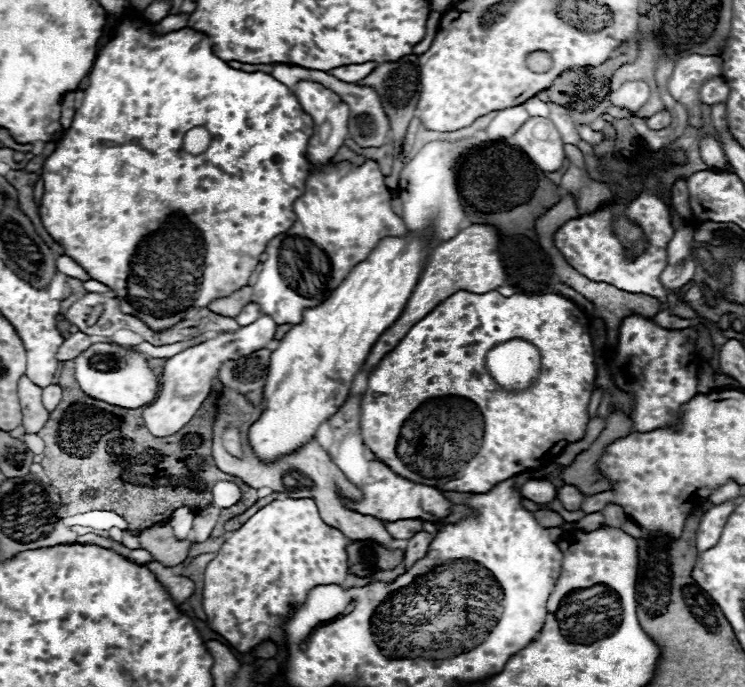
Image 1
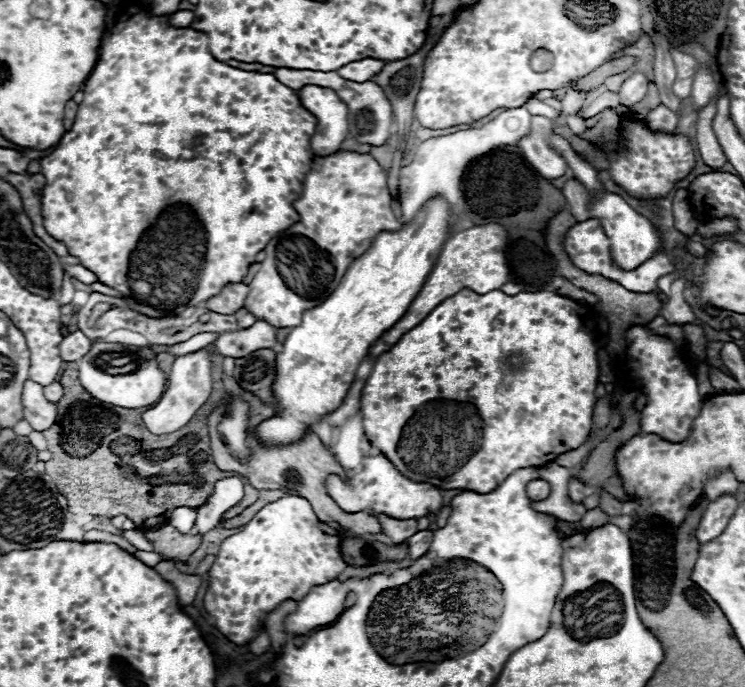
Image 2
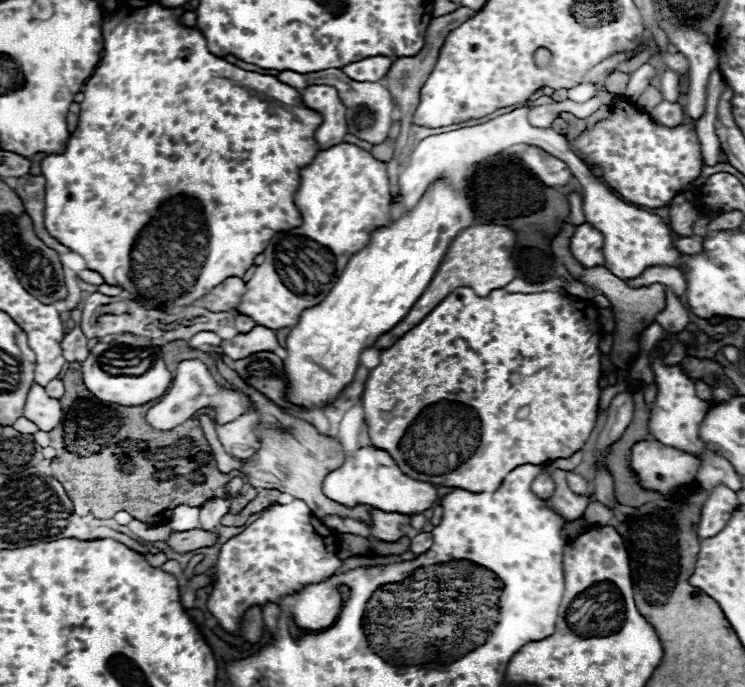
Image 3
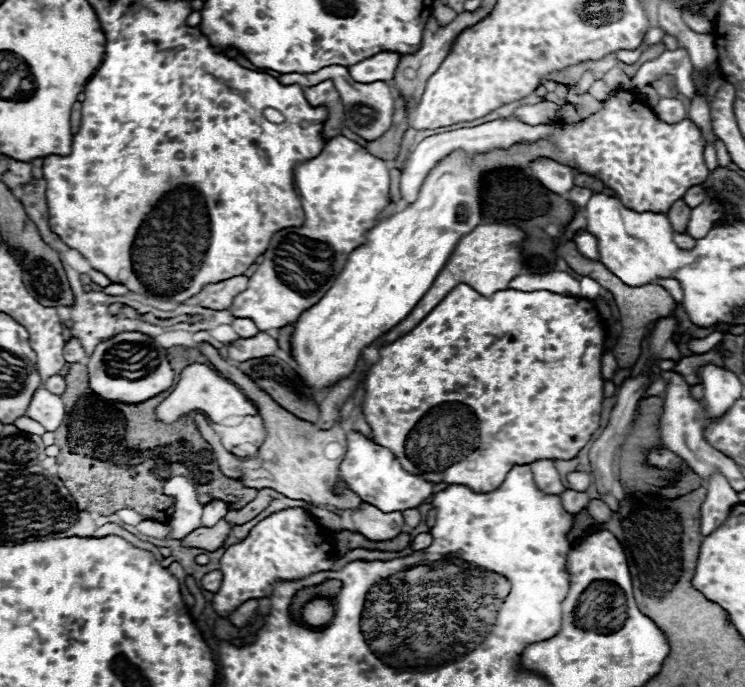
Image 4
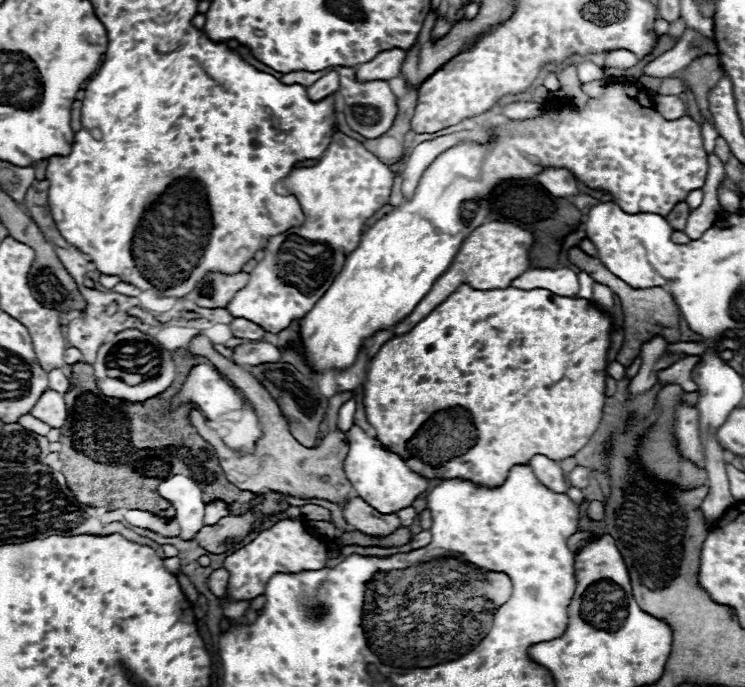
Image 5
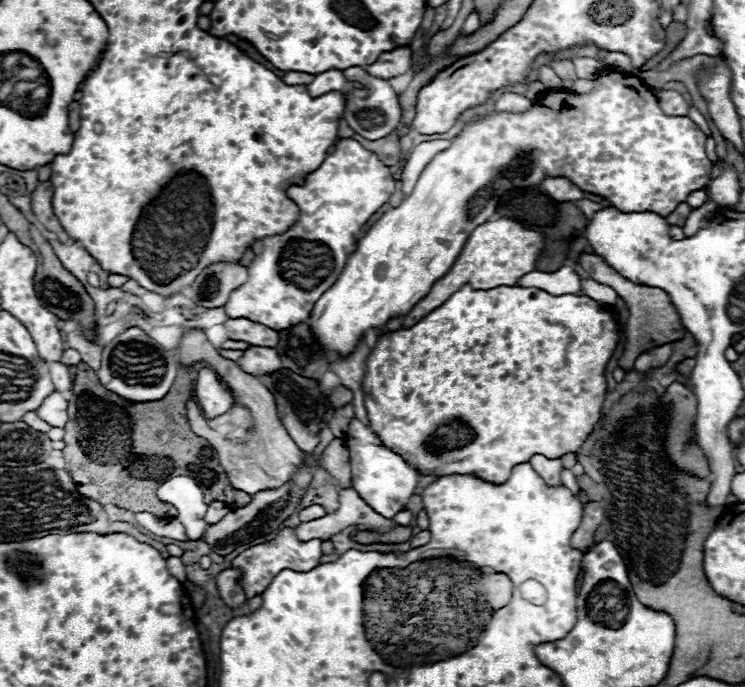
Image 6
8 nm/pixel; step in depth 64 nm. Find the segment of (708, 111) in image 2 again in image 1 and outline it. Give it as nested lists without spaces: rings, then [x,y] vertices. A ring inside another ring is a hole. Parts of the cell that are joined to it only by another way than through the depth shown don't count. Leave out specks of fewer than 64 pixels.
[[[704,136],[704,138],[702,138],[700,156],[709,168],[723,169],[727,163],[722,148],[720,148],[718,142],[716,142],[714,138],[710,138],[710,136]]]

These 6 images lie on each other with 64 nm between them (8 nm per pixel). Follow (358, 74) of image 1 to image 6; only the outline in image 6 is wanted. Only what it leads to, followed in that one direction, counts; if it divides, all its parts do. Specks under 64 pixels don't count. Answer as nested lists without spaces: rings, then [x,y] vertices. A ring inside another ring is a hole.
[[[402,46],[402,48],[396,48],[396,50],[390,50],[390,52],[382,52],[378,56],[378,60],[370,66],[364,66],[364,70],[374,76],[374,78],[382,78],[382,80],[388,80],[388,78],[394,78],[394,76],[400,76],[404,72],[408,72],[410,68],[410,48],[408,46]]]

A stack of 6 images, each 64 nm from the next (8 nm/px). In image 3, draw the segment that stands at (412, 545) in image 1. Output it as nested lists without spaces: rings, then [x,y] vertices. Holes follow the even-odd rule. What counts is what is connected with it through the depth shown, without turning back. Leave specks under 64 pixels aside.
[[[420,532],[414,538],[410,538],[410,552],[416,556],[424,554],[430,546],[432,546],[432,534],[430,532]]]

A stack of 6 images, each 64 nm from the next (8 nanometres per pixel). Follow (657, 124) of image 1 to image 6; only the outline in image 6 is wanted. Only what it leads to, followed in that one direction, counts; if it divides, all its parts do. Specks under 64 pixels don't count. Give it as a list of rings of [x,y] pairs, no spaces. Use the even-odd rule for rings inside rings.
[[[660,90],[656,92],[656,98],[658,98],[658,106],[666,116],[688,116],[688,104],[678,92]]]

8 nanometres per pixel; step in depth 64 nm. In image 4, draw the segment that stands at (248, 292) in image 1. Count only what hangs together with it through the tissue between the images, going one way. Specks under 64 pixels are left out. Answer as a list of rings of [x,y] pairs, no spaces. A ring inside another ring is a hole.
[[[232,276],[228,280],[216,282],[216,284],[208,284],[206,288],[202,288],[202,292],[198,296],[194,296],[194,304],[202,306],[202,308],[210,308],[210,310],[228,310],[230,304],[234,302],[234,298],[244,292],[248,286],[248,278],[246,276]]]

